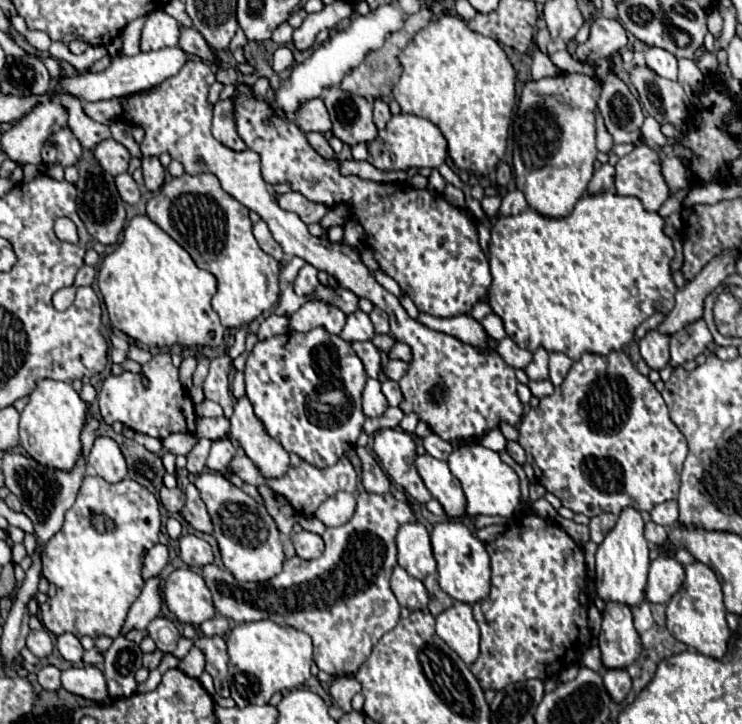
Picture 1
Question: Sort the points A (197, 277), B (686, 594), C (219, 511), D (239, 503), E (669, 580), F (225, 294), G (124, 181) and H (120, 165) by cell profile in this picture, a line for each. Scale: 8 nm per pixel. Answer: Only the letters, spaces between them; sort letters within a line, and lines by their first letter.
A
B
C D
E
F
G
H

